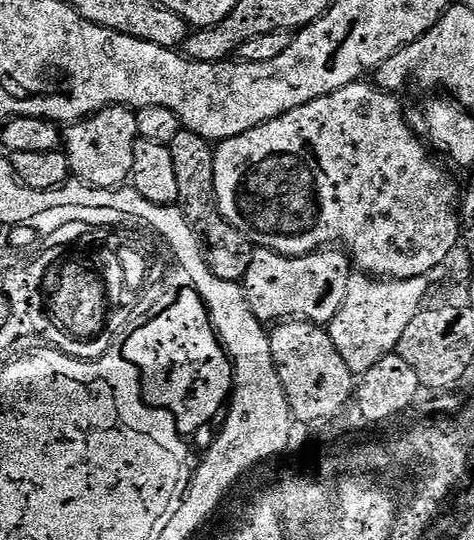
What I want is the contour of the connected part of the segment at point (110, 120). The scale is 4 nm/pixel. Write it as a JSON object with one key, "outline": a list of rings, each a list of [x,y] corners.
{"outline":[[[110,105],[92,117],[71,123],[64,132],[64,150],[71,171],[94,187],[113,189],[123,185],[133,168],[133,149],[139,135],[136,115],[127,105]]]}

